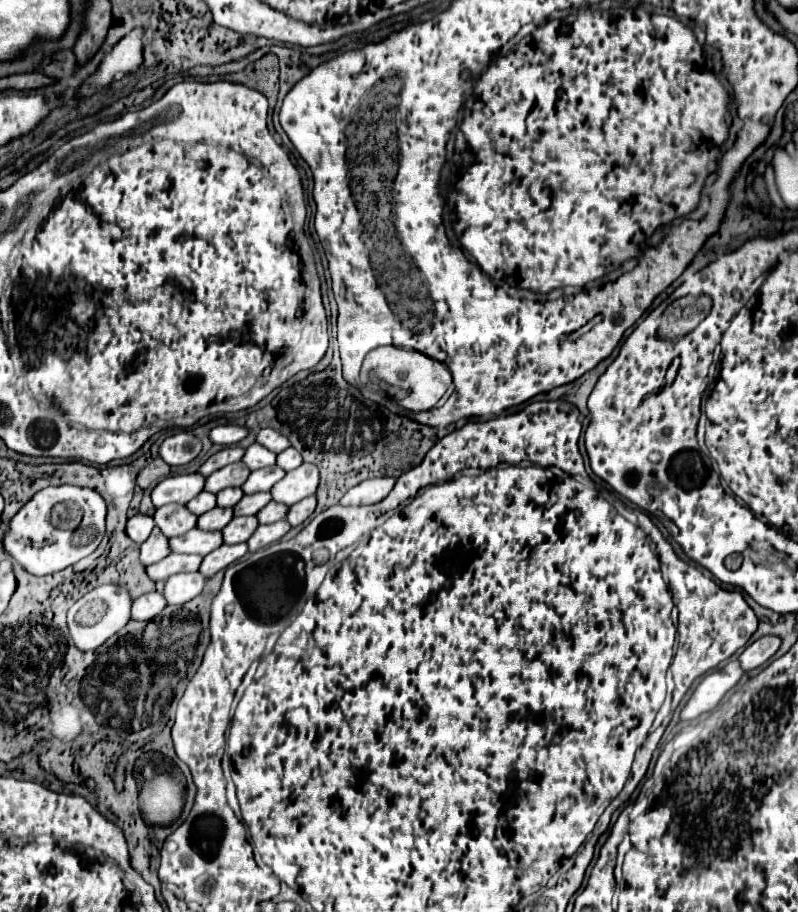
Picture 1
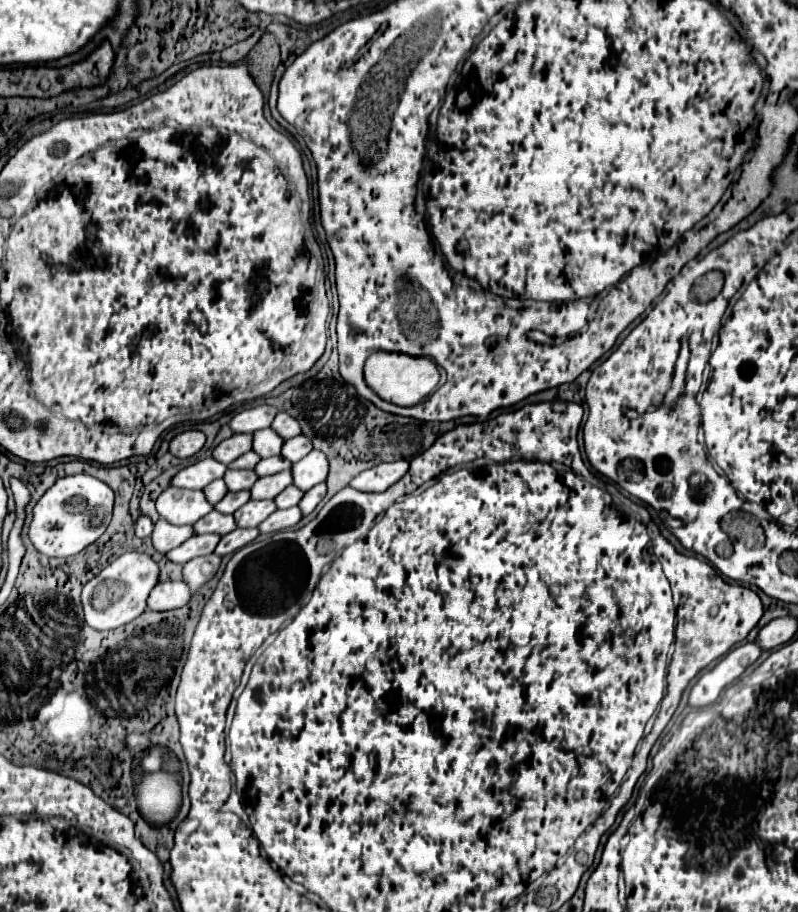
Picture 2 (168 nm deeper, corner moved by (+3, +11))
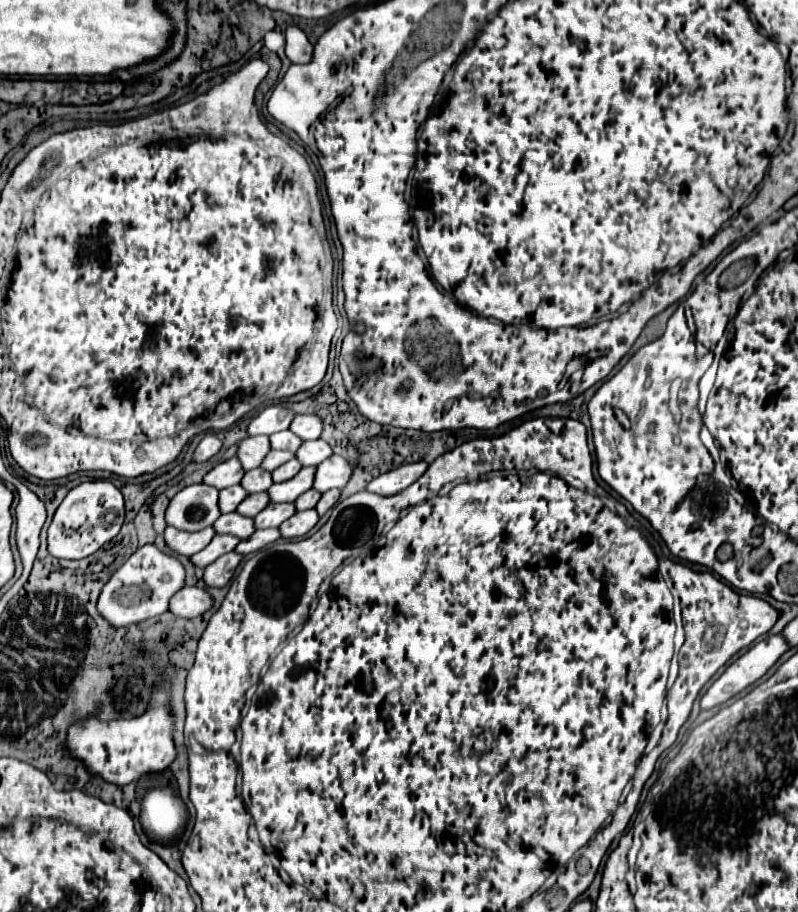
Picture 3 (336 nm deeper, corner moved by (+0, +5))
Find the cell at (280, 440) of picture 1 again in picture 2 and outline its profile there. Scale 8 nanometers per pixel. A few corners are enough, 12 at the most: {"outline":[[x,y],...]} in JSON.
{"outline":[[275,415],[271,429],[283,439],[301,433],[299,423],[291,415]]}

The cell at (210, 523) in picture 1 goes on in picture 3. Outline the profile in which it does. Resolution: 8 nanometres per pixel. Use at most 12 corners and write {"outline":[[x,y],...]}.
{"outline":[[248,495],[238,513],[246,517],[258,515],[270,503],[270,495]]}

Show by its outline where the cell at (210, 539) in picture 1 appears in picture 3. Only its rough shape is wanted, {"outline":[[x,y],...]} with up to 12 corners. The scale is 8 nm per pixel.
{"outline":[[240,513],[220,515],[214,523],[216,533],[232,533],[248,539],[254,519]]}

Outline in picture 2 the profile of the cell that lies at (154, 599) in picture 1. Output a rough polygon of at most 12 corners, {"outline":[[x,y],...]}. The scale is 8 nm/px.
{"outline":[[183,581],[157,583],[147,609],[169,611],[183,607],[191,591]]}

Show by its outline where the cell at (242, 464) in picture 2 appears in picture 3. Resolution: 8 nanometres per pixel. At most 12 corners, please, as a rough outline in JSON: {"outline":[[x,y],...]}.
{"outline":[[270,451],[262,467],[274,471],[294,459],[292,451]]}

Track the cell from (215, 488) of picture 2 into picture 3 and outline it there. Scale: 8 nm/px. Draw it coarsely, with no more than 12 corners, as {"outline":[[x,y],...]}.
{"outline":[[242,485],[220,491],[220,511],[232,513],[248,497]]}

